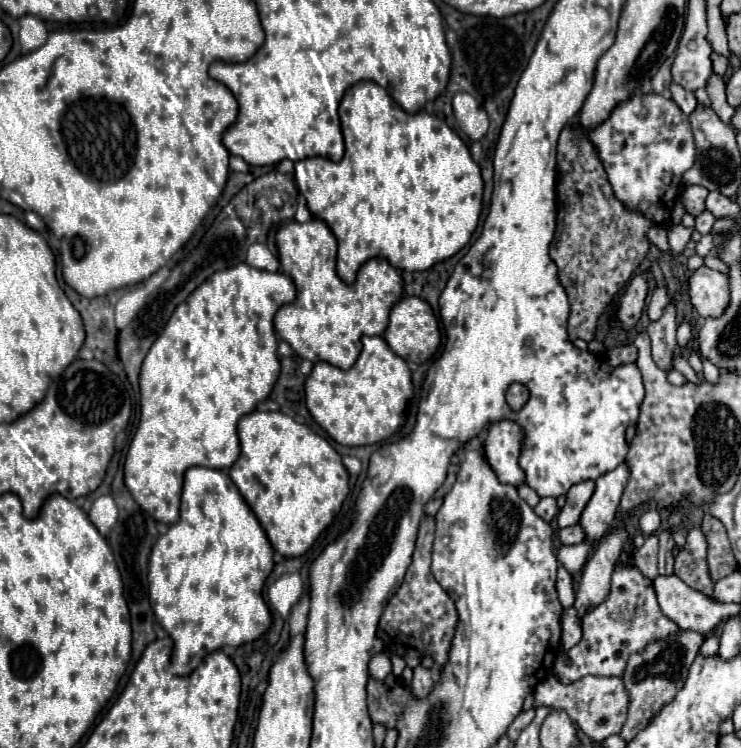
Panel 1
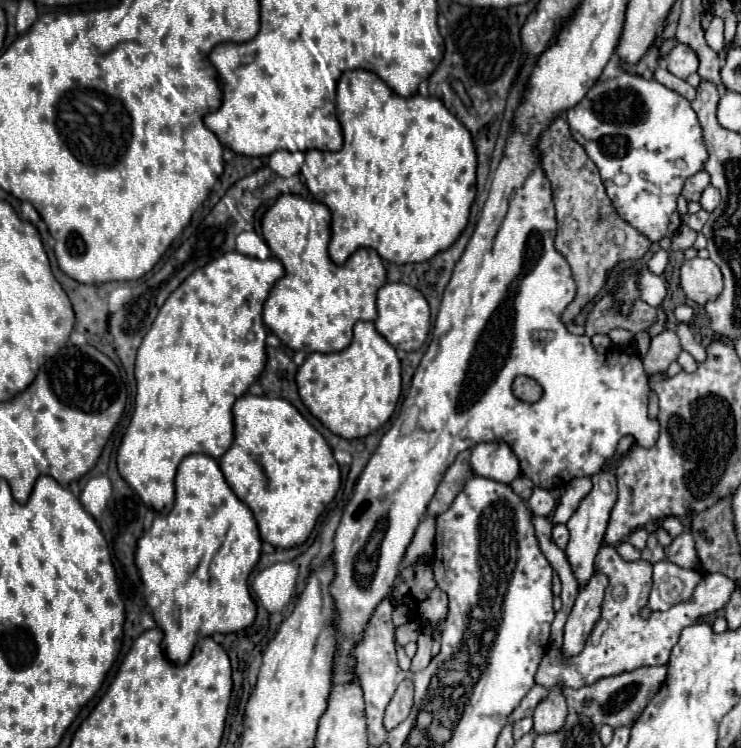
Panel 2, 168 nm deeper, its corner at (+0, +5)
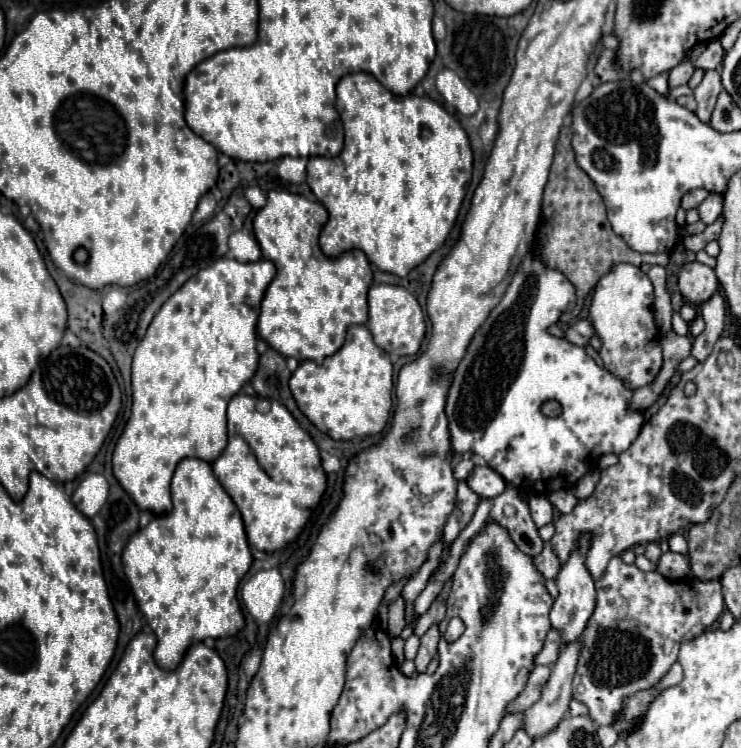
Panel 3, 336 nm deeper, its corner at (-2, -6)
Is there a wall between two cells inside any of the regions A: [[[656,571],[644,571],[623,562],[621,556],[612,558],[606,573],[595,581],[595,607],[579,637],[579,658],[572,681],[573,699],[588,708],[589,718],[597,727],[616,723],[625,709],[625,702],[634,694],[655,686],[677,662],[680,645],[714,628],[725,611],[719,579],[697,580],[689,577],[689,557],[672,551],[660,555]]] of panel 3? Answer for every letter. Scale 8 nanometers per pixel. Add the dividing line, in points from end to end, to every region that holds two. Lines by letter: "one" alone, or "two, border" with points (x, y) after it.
A: two, border (656, 571), (670, 579), (678, 579), (683, 576), (688, 577)

